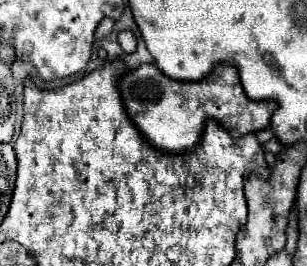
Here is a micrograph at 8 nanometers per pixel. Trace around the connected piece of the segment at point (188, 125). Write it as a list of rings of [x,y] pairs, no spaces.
[[[153,63],[141,65],[129,71],[121,79],[121,95],[127,113],[135,113],[135,125],[145,139],[169,153],[189,151],[201,140],[207,117],[217,119],[232,137],[243,137],[245,133],[257,133],[271,123],[273,111],[279,107],[275,101],[251,101],[243,93],[237,69],[233,65],[215,65],[213,73],[201,81],[173,81],[163,75]]]

